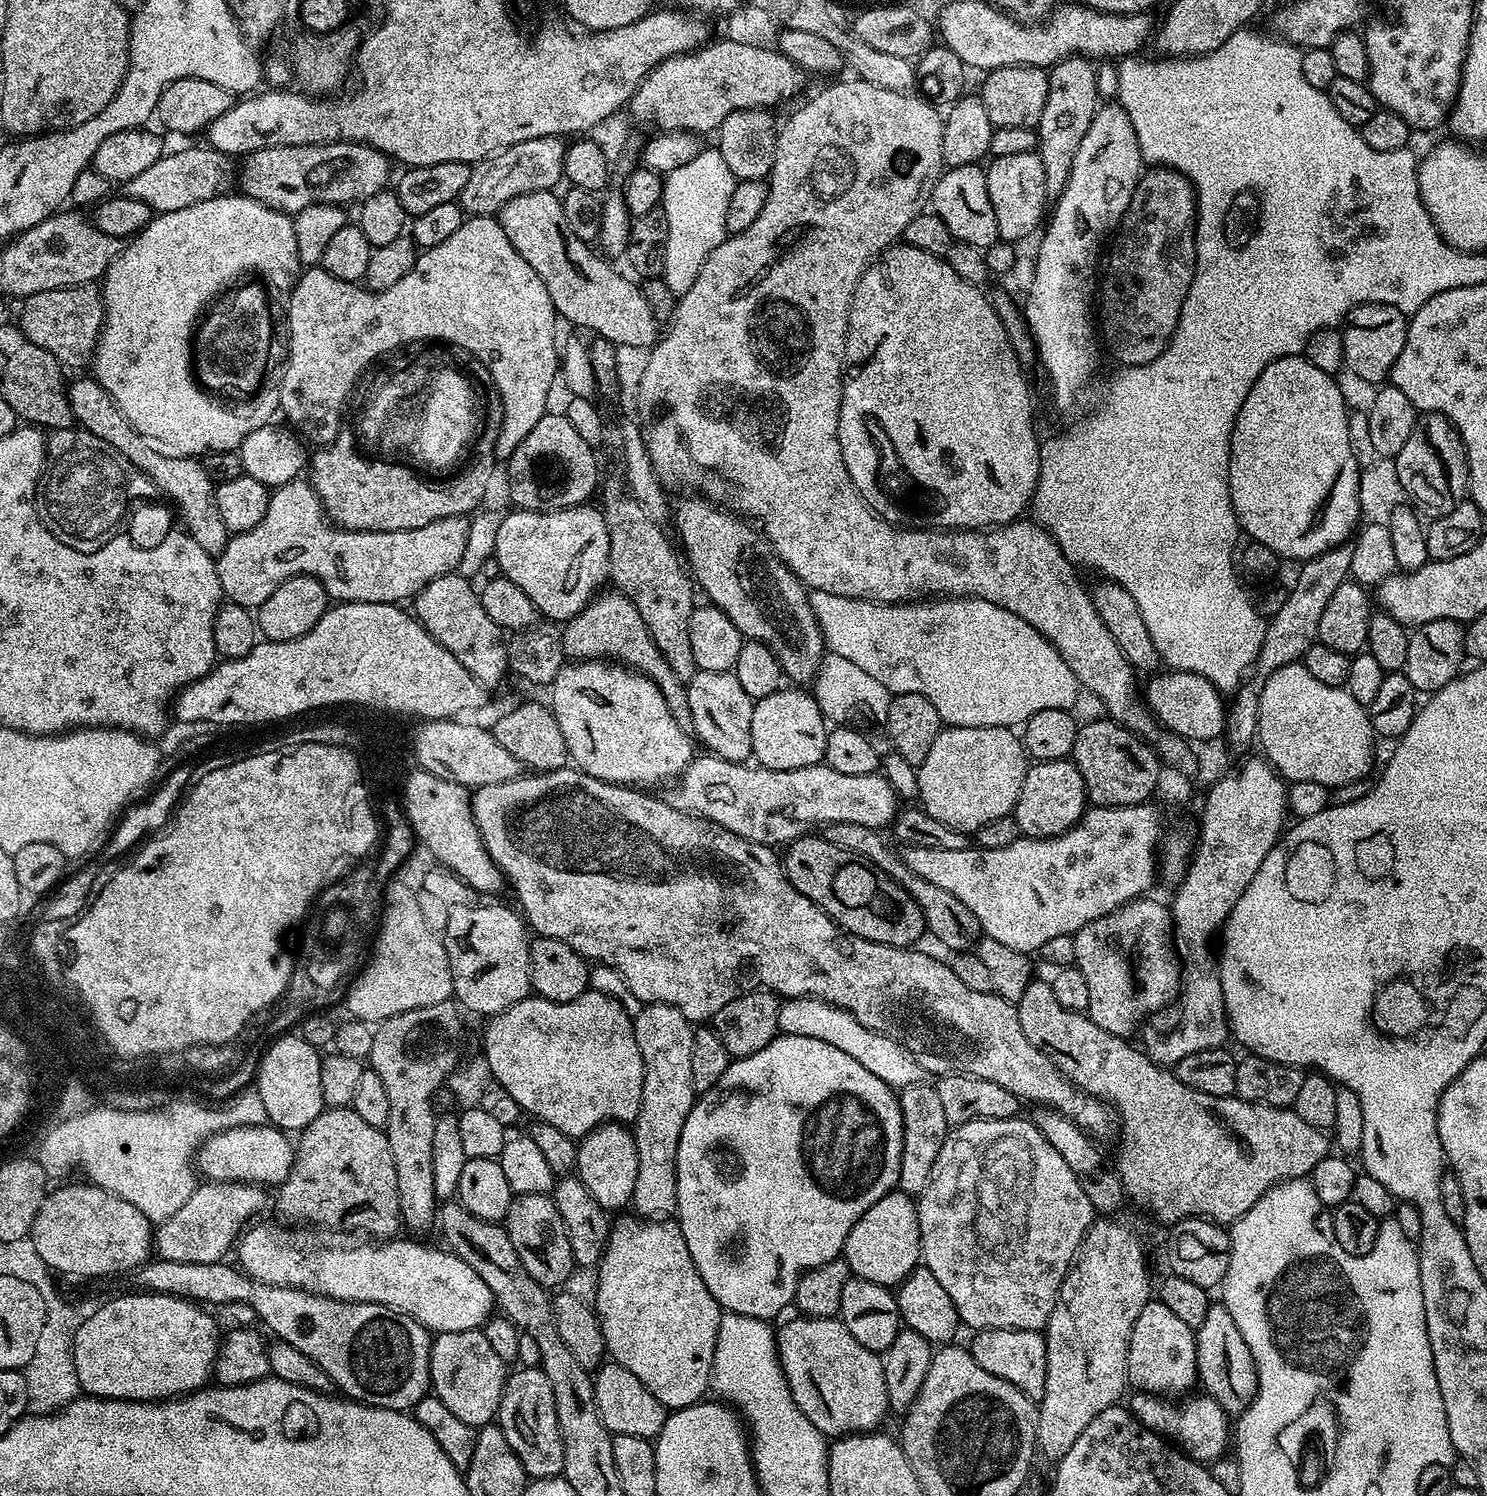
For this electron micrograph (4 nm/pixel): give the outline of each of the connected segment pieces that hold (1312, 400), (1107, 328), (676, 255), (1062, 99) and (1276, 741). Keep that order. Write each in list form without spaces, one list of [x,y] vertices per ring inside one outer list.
[[[1303,355],[1278,358],[1274,362],[1270,362],[1270,366],[1266,366],[1266,370],[1262,370],[1262,374],[1258,374],[1258,382],[1254,382],[1254,386],[1250,386],[1250,394],[1246,394],[1246,402],[1242,402],[1242,410],[1238,410],[1238,418],[1234,422],[1232,431],[1230,462],[1228,463],[1230,498],[1234,506],[1236,521],[1240,523],[1245,537],[1251,538],[1262,546],[1270,546],[1270,550],[1274,550],[1276,556],[1303,562],[1312,560],[1318,554],[1345,543],[1349,539],[1348,535],[1352,531],[1352,535],[1357,531],[1362,520],[1359,504],[1361,466],[1354,458],[1354,450],[1350,446],[1349,415],[1350,409],[1344,403],[1342,391],[1337,384],[1337,377],[1318,370],[1318,366],[1314,366],[1304,359]]]
[[[1156,166],[1145,171],[1141,175],[1140,181],[1136,183],[1136,189],[1130,198],[1130,206],[1125,210],[1124,216],[1120,220],[1119,229],[1115,233],[1115,240],[1116,245],[1113,246],[1112,253],[1109,256],[1107,253],[1108,269],[1105,272],[1103,269],[1102,283],[1098,288],[1098,328],[1099,331],[1100,328],[1104,331],[1104,340],[1108,343],[1108,348],[1121,360],[1119,362],[1121,365],[1149,364],[1154,362],[1154,358],[1158,358],[1158,354],[1162,354],[1162,350],[1166,350],[1166,346],[1180,321],[1182,302],[1186,302],[1186,294],[1190,290],[1190,282],[1194,278],[1194,270],[1196,269],[1196,192],[1193,190],[1192,184],[1183,174],[1173,172],[1170,168]]]
[[[705,146],[698,154],[698,158],[693,158],[691,162],[686,162],[686,166],[678,166],[678,170],[667,173],[664,176],[664,199],[662,207],[666,214],[666,226],[668,227],[668,237],[666,238],[666,254],[664,255],[664,271],[662,279],[666,286],[679,298],[694,286],[694,278],[698,278],[698,270],[710,258],[710,254],[729,235],[728,211],[732,208],[732,195],[736,192],[738,181],[730,166],[726,166],[726,158],[722,158],[719,147]]]
[[[1067,56],[1047,69],[1046,106],[1042,106],[1042,118],[1034,131],[1042,162],[1044,191],[1049,197],[1059,198],[1062,194],[1074,166],[1074,154],[1078,154],[1078,146],[1082,146],[1082,138],[1086,138],[1090,122],[1094,122],[1094,114],[1102,100],[1096,89],[1096,72],[1097,65],[1083,56]]]
[[[1302,662],[1280,667],[1274,674],[1265,677],[1262,694],[1259,696],[1259,747],[1265,759],[1280,773],[1285,781],[1316,781],[1329,788],[1350,781],[1365,779],[1372,766],[1376,735],[1367,707],[1360,704],[1348,690],[1326,685],[1314,678]]]

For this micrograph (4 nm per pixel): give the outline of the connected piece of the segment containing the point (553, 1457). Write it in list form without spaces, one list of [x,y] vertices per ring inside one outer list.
[[[517,1367],[516,1373],[504,1382],[504,1393],[498,1413],[498,1423],[510,1450],[518,1454],[524,1473],[532,1480],[545,1480],[558,1476],[564,1470],[564,1443],[558,1426],[558,1414],[554,1410],[554,1390],[550,1390],[550,1378],[540,1368]]]

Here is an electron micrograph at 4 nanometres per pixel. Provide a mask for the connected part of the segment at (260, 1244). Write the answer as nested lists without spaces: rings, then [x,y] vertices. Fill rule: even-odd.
[[[283,1223],[280,1224],[256,1224],[245,1227],[238,1243],[234,1248],[234,1256],[237,1256],[239,1267],[254,1280],[261,1280],[264,1284],[273,1284],[274,1286],[286,1286],[287,1288],[302,1288],[305,1292],[316,1292],[319,1296],[333,1296],[336,1300],[351,1300],[357,1304],[385,1304],[388,1308],[393,1308],[399,1312],[404,1312],[412,1316],[423,1328],[435,1334],[438,1332],[453,1332],[454,1330],[470,1330],[471,1328],[480,1328],[488,1323],[494,1312],[494,1301],[490,1294],[490,1286],[462,1262],[456,1253],[451,1250],[440,1248],[427,1248],[424,1244],[419,1244],[416,1240],[400,1240],[401,1238],[392,1238],[387,1242],[368,1242],[372,1244],[343,1244],[342,1241],[336,1240],[333,1244],[319,1244],[316,1240],[308,1240],[307,1231],[296,1230],[300,1232],[290,1232]]]

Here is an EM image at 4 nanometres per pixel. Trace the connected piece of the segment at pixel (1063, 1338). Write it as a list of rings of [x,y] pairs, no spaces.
[[[1120,1218],[1097,1219],[1084,1235],[1084,1240],[1080,1244],[1080,1251],[1077,1252],[1076,1259],[1072,1261],[1072,1266],[1062,1282],[1060,1297],[1056,1300],[1056,1305],[1050,1314],[1044,1332],[1044,1341],[1046,1342],[1046,1390],[1044,1391],[1044,1397],[1038,1402],[1040,1417],[1036,1427],[1036,1446],[1039,1455],[1050,1458],[1049,1461],[1052,1462],[1063,1458],[1066,1450],[1070,1450],[1070,1446],[1074,1446],[1074,1442],[1078,1442],[1078,1434],[1082,1434],[1082,1430],[1086,1430],[1086,1426],[1090,1426],[1090,1422],[1094,1422],[1094,1418],[1098,1418],[1098,1414],[1102,1414],[1102,1410],[1113,1407],[1119,1401],[1116,1399],[1123,1394],[1124,1388],[1126,1389],[1128,1384],[1130,1334],[1134,1330],[1134,1322],[1138,1322],[1138,1314],[1142,1314],[1142,1306],[1146,1306],[1150,1299],[1150,1293],[1148,1293],[1148,1260],[1144,1257],[1144,1244],[1140,1241],[1139,1234],[1130,1225],[1123,1224],[1122,1221],[1116,1219]]]

